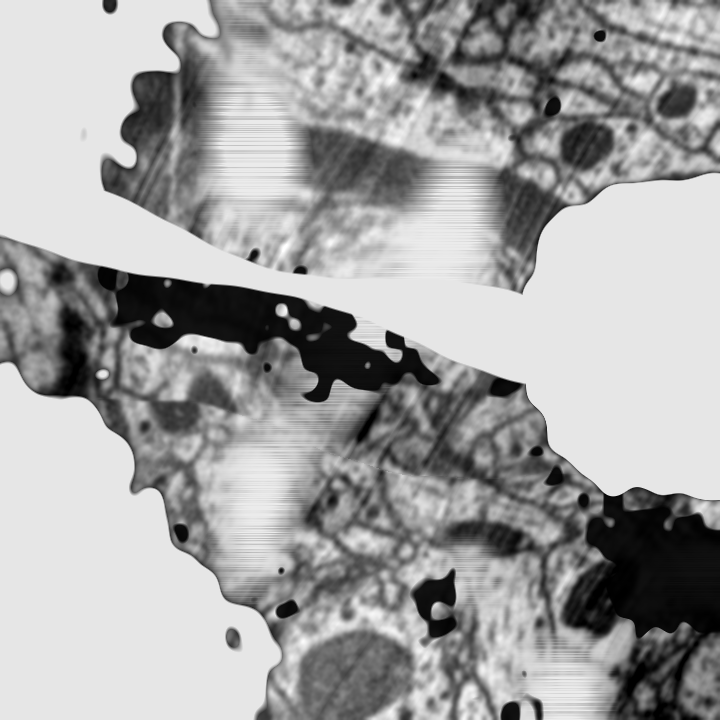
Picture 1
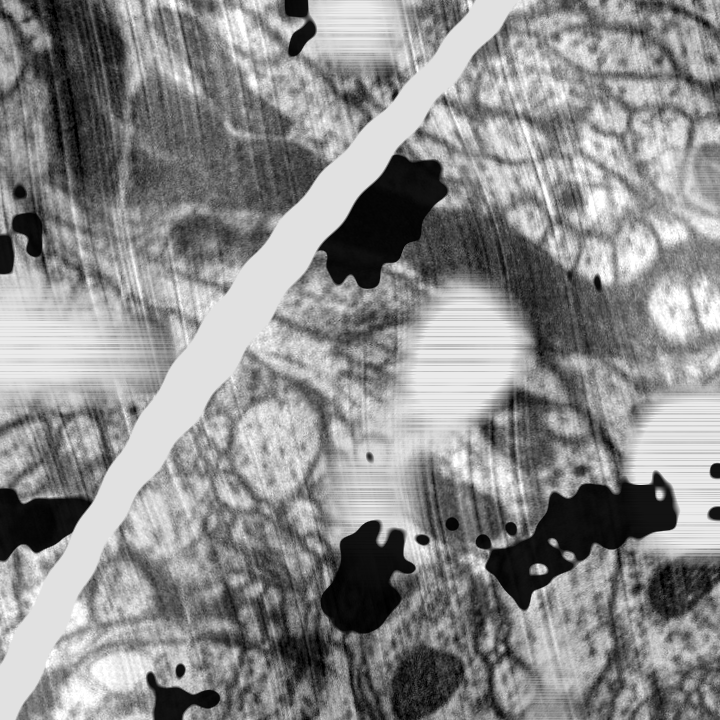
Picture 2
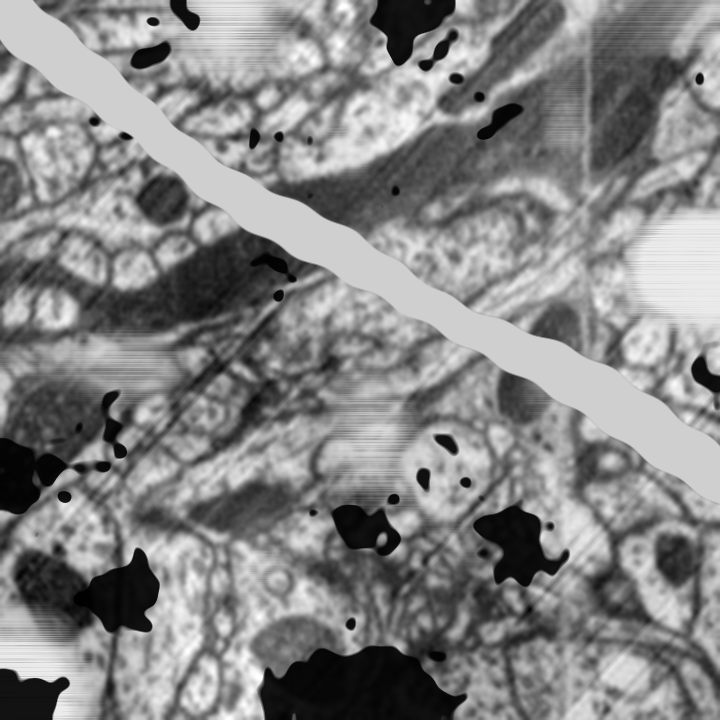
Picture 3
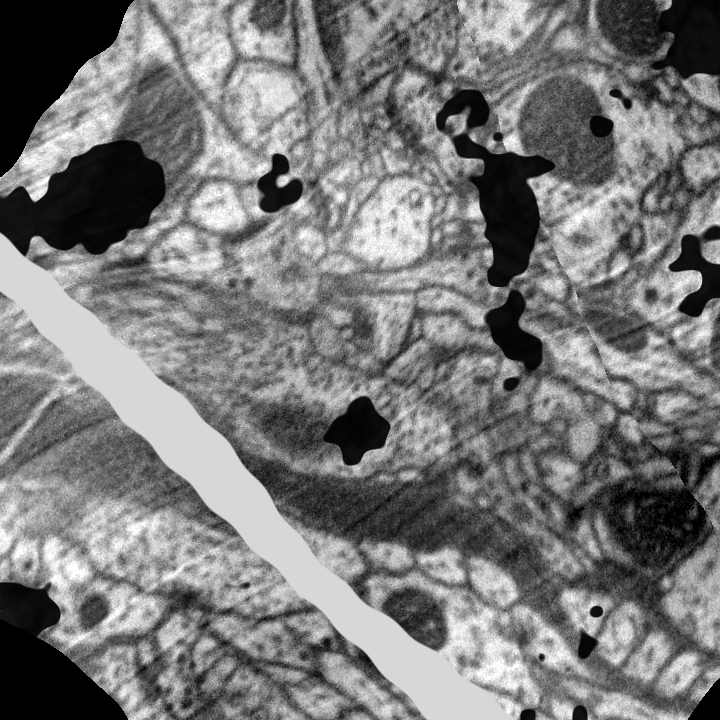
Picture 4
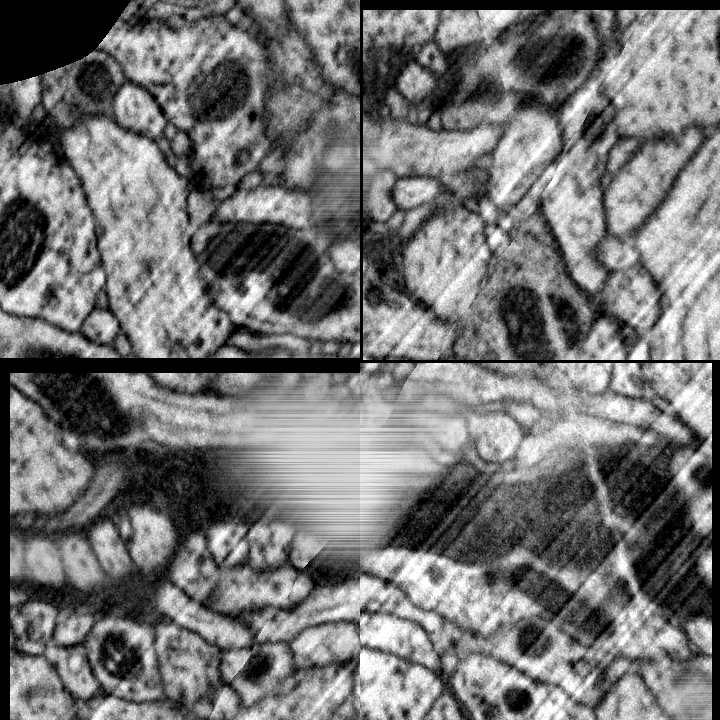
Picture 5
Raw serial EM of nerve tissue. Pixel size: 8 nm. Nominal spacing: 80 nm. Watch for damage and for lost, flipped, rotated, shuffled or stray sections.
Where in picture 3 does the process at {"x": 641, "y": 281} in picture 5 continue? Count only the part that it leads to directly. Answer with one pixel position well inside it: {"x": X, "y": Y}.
{"x": 648, "y": 344}

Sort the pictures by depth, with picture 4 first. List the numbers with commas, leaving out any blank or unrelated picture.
4, 1, 3, 2, 5

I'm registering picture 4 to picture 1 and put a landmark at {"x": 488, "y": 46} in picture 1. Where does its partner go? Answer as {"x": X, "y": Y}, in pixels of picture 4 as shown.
{"x": 223, "y": 653}

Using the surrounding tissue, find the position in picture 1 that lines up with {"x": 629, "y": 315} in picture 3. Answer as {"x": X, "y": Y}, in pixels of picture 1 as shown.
{"x": 128, "y": 385}

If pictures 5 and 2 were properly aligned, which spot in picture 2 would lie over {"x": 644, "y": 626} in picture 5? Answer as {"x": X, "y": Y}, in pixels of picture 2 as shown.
{"x": 134, "y": 9}

